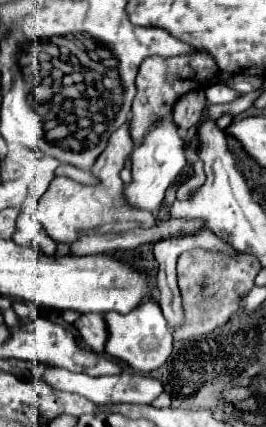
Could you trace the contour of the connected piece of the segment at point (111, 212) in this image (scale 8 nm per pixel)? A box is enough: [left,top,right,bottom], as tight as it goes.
[34,123,154,245]

